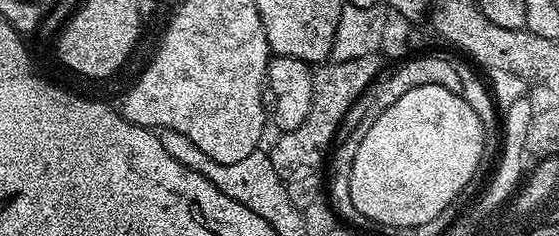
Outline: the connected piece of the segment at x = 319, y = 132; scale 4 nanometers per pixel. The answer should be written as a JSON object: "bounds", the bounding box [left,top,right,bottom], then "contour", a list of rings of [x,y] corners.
{"bounds":[269,53,384,181],"contour":[[[373,53],[365,55],[364,58],[323,63],[312,72],[313,104],[309,107],[309,115],[305,115],[305,123],[301,123],[301,127],[296,129],[280,132],[275,146],[270,146],[269,149],[273,167],[277,167],[277,175],[281,175],[283,181],[293,179],[293,175],[324,168],[329,150],[335,141],[335,132],[345,119],[349,107],[353,107],[356,99],[380,76],[382,60],[384,61],[384,58],[379,53]]]}

